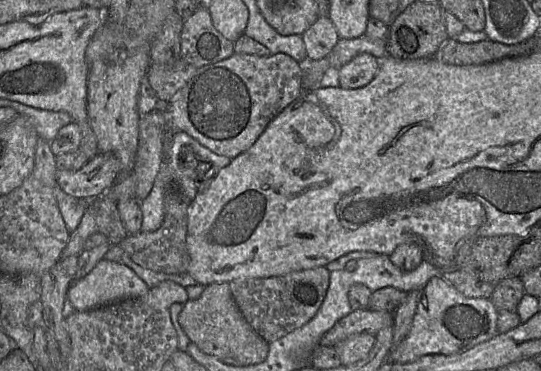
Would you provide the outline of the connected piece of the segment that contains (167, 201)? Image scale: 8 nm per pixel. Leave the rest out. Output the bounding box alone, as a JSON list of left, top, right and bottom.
[120,180,191,274]

